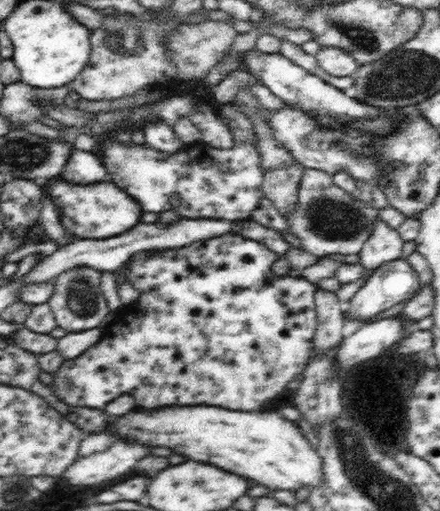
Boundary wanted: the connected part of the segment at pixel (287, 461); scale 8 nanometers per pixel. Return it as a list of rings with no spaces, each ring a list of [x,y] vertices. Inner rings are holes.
[[[208,403],[199,406],[165,406],[161,411],[139,411],[127,413],[113,421],[109,431],[117,431],[129,441],[141,441],[147,445],[163,445],[175,449],[175,453],[187,455],[189,459],[201,463],[213,463],[225,471],[253,479],[255,483],[277,491],[277,489],[301,489],[323,485],[323,461],[311,447],[309,439],[299,431],[299,427],[273,411],[229,411],[223,407],[209,407]]]

